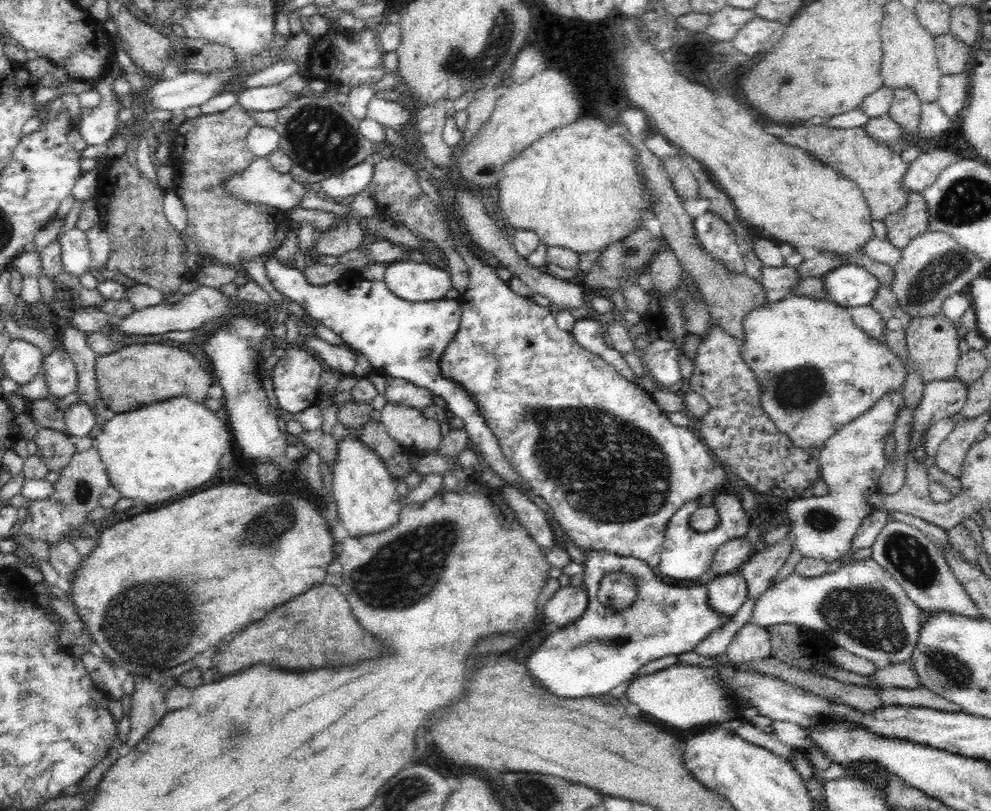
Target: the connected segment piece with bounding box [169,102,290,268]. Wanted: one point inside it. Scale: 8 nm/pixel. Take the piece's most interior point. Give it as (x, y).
(206, 149)

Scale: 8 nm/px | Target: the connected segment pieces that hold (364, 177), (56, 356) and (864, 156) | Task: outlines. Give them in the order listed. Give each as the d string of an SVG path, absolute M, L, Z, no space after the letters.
M362 161L349 166L342 174L330 176L320 181L320 188L326 194L326 199L336 200L360 194L372 180L374 165Z
M57 349L51 354L44 355L41 368L48 384L48 394L61 399L76 391L78 369L66 352Z
M792 125L790 134L778 139L790 146L796 146L810 153L810 156L832 167L836 172L854 181L868 203L874 221L882 221L890 214L904 209L908 203L908 191L900 188L900 180L906 174L909 163L900 154L894 153L890 145L868 136L864 127L849 129L830 128L826 125Z

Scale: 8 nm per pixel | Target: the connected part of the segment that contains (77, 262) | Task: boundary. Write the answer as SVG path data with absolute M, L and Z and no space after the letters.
M72 228L60 237L63 271L82 277L91 270L91 251L86 231Z

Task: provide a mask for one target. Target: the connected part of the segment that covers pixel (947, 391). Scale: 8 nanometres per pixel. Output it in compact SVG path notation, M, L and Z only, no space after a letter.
M956 378L927 382L922 400L912 414L910 446L919 441L924 429L928 430L938 420L957 414L965 405L971 385Z

